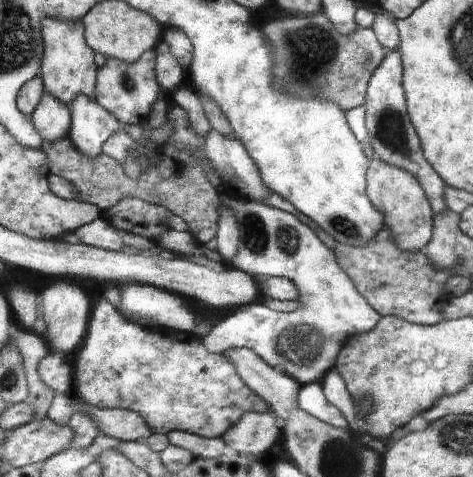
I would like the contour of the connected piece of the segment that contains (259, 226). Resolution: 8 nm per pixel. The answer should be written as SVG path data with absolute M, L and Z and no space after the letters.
M220 193L219 200L220 206L225 206L225 208L230 203L235 212L235 220L237 220L240 238L237 256L233 258L234 268L251 276L262 275L264 278L281 277L291 280L299 290L297 301L302 306L293 312L277 312L266 307L261 301L240 307L235 314L213 325L211 332L202 338L205 348L212 353L223 353L231 348L244 347L263 358L277 372L291 376L301 386L307 386L313 382L322 383L325 376L336 368L337 359L340 358L340 352L344 350L348 340L377 328L381 322L377 310L369 305L363 294L356 288L352 278L344 272L340 264L337 264L333 252L313 234L314 230L311 230L311 226L305 226L297 218L297 213L255 201L233 200L224 193Z

